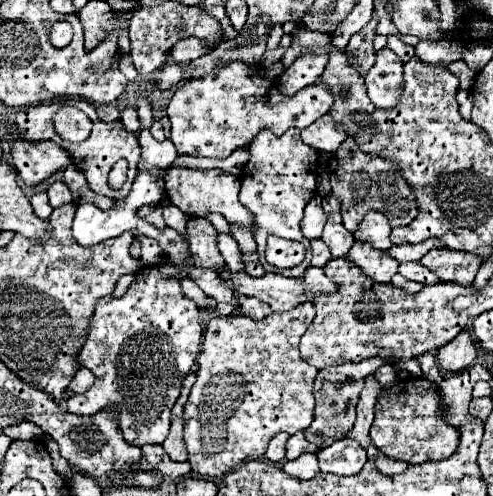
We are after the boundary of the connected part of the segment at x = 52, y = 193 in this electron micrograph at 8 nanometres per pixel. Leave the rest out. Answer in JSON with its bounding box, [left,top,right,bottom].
[47,180,71,208]

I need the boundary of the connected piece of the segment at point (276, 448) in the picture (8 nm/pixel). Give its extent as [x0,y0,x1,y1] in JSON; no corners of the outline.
[267,432,289,462]

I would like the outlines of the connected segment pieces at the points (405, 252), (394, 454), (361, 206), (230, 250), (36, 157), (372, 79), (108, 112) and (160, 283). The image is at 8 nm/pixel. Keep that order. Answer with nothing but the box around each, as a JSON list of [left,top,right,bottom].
[[389,240,445,262],[371,378,457,464],[329,136,417,232],[217,232,243,272],[7,140,71,188],[365,48,403,108],[97,104,117,122],[67,268,201,444]]

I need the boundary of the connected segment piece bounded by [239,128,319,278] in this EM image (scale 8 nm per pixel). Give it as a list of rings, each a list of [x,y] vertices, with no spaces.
[[[291,128],[291,132],[285,132],[285,136],[279,136],[279,138],[273,136],[269,130],[265,130],[257,136],[257,140],[253,140],[249,152],[251,152],[251,158],[249,158],[245,172],[243,172],[239,202],[245,208],[249,208],[253,214],[259,262],[265,268],[265,272],[279,272],[281,270],[281,268],[267,264],[267,260],[265,260],[267,236],[273,234],[273,236],[281,236],[281,238],[299,240],[306,248],[305,260],[297,268],[281,270],[281,276],[301,278],[305,274],[305,270],[311,266],[312,252],[310,241],[299,230],[299,222],[303,218],[303,208],[315,194],[315,182],[317,182],[315,174],[317,174],[319,154],[317,154],[317,150],[313,150],[301,142],[297,128]]]

